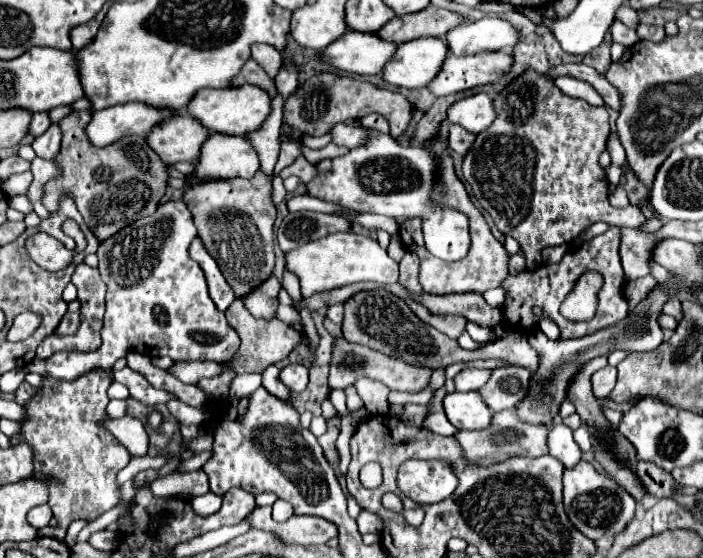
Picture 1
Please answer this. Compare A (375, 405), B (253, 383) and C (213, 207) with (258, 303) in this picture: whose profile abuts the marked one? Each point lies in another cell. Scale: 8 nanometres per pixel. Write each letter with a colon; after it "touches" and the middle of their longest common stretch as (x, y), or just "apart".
A: apart
B: apart
C: touches (255, 287)

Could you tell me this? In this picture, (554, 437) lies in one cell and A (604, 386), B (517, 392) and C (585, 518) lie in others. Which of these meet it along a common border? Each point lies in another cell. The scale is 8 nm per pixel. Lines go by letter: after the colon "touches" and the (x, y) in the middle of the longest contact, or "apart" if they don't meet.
A: apart
B: apart
C: touches (573, 465)

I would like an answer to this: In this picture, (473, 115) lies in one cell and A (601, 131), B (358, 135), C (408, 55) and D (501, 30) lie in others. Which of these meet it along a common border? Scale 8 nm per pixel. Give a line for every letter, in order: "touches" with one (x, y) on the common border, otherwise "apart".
A: touches (494, 118)
B: apart
C: apart
D: apart

